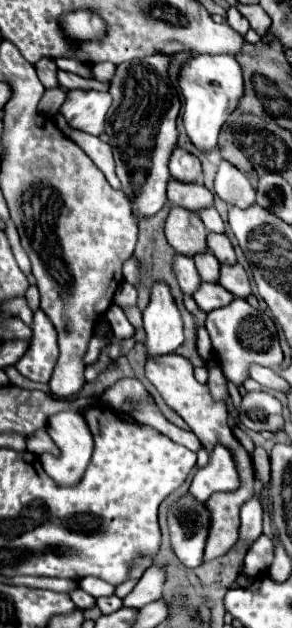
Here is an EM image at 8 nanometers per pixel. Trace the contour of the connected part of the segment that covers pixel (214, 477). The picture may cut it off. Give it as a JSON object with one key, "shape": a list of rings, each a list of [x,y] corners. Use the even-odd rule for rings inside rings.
{"shape":[[[217,445],[213,455],[209,457],[209,463],[195,473],[189,491],[195,497],[195,501],[205,503],[213,493],[233,491],[237,489],[237,485],[239,477],[231,453],[225,447]]]}

